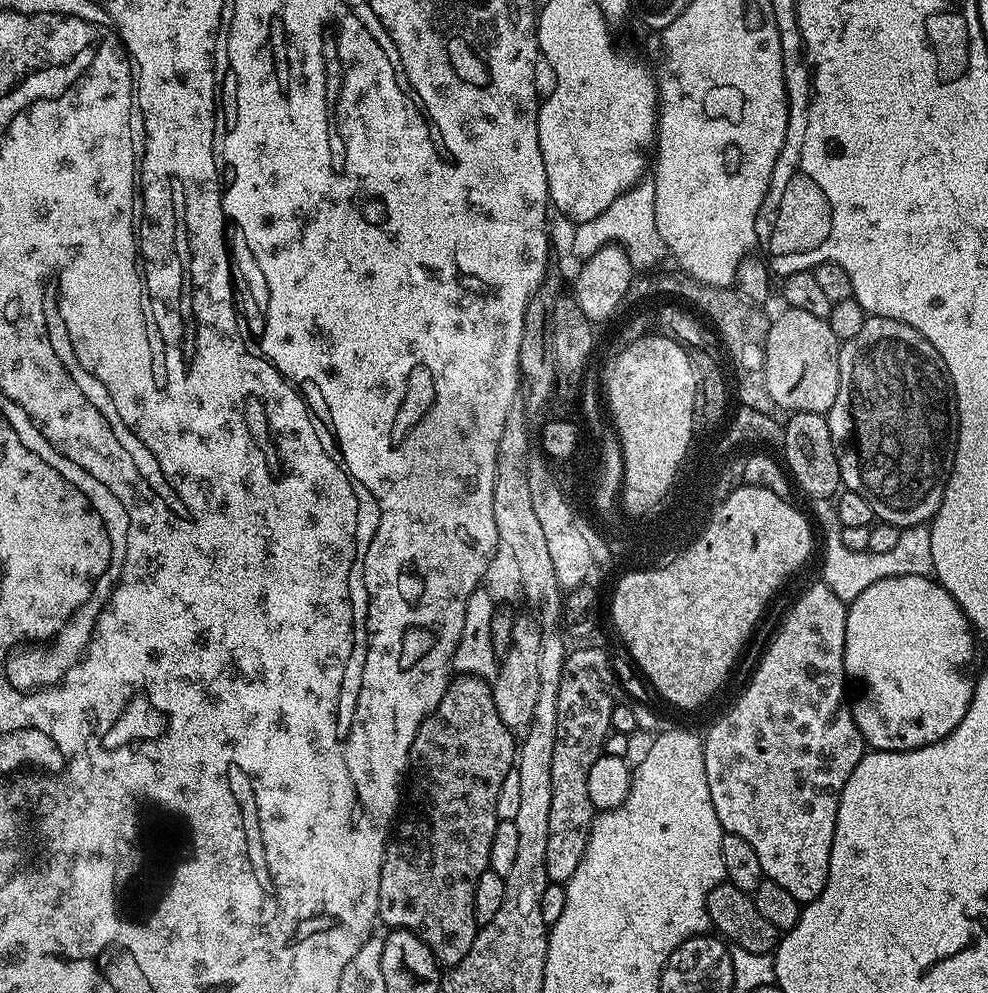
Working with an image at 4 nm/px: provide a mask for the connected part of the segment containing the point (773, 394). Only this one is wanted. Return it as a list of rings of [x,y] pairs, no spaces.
[[[785,307],[780,317],[768,326],[764,347],[766,390],[772,404],[785,413],[823,412],[827,414],[838,398],[840,385],[840,341],[827,320],[814,318],[806,310]]]

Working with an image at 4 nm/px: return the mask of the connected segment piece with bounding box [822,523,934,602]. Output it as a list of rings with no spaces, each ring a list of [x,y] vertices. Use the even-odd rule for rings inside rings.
[[[927,523],[915,524],[913,528],[903,529],[891,550],[886,554],[873,552],[855,552],[848,550],[840,541],[839,535],[832,534],[828,545],[824,548],[823,583],[838,594],[846,602],[851,602],[866,590],[866,586],[874,586],[874,582],[882,582],[882,578],[895,576],[932,576],[934,573],[934,554],[930,551],[930,527]]]

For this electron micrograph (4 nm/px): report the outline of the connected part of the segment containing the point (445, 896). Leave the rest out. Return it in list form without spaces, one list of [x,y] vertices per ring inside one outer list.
[[[460,674],[449,683],[446,694],[442,694],[442,702],[431,714],[429,714],[422,726],[418,726],[418,734],[414,734],[414,742],[410,746],[408,755],[408,766],[410,769],[410,784],[412,780],[412,793],[406,796],[406,811],[402,819],[395,825],[394,835],[388,841],[388,848],[384,851],[384,861],[382,862],[382,878],[378,886],[378,910],[380,911],[378,920],[381,925],[389,924],[389,929],[404,928],[408,932],[413,932],[415,936],[420,936],[426,946],[436,955],[437,961],[441,965],[451,966],[462,962],[474,942],[478,925],[474,914],[474,890],[478,886],[478,878],[489,871],[488,859],[490,858],[490,842],[494,842],[494,830],[496,829],[496,807],[498,806],[498,790],[502,790],[502,782],[506,779],[506,774],[510,774],[518,755],[518,740],[513,729],[502,722],[498,716],[498,706],[494,706],[491,683],[483,676],[472,676]]]

